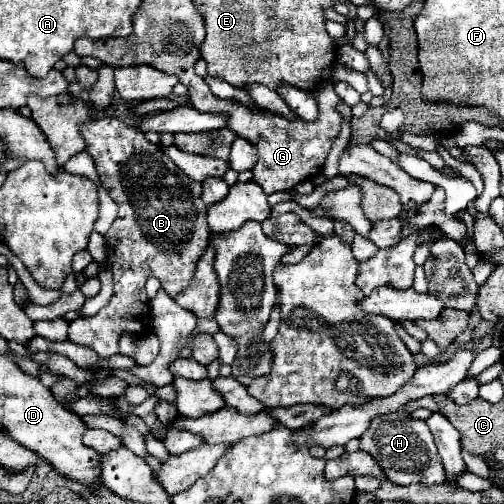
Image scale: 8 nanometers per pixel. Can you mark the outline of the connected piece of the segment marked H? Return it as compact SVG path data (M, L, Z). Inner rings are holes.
M404 415L404 419L398 421L382 421L380 429L376 427L368 429L368 433L364 433L364 437L360 439L360 449L370 453L384 469L388 481L396 485L410 485L410 483L436 485L446 481L442 461L426 421L412 419L410 415Z

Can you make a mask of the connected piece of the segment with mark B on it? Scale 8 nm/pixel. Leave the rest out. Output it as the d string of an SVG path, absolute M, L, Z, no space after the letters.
M100 117L100 119L90 119L80 125L80 133L86 141L86 151L94 159L98 177L102 187L108 191L108 195L114 199L118 205L118 219L114 225L108 229L106 243L108 243L108 261L110 261L110 271L114 277L114 293L110 303L100 309L94 317L86 319L74 319L68 327L68 339L72 343L90 347L100 359L108 359L112 355L118 355L118 341L122 333L134 333L134 335L144 335L150 328L149 299L145 291L146 279L150 275L158 277L162 283L162 289L174 297L188 285L192 279L192 269L200 255L208 247L208 223L206 223L206 205L200 199L202 193L202 183L188 181L184 173L172 163L172 159L166 157L166 153L160 151L158 145L152 145L144 139L144 133L136 127L130 127L122 123L120 119L114 117Z

